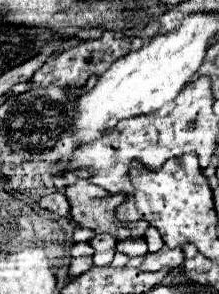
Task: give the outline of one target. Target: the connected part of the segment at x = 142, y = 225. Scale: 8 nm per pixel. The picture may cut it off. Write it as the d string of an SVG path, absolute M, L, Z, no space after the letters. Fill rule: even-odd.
M80 179L78 183L66 187L66 199L70 201L70 215L72 219L86 229L92 229L94 233L108 233L112 235L116 241L124 241L124 239L138 239L144 237L148 223L146 221L136 221L136 223L120 223L116 219L116 207L126 199L124 195L108 195L104 189L88 183L88 179Z

